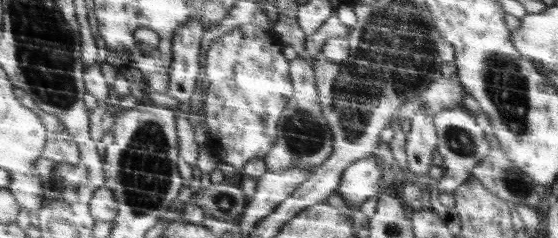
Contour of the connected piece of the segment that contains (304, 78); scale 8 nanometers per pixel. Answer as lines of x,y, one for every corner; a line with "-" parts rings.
294,57
290,63
290,73
294,73
294,89
298,89
298,93
294,93
294,101
290,101
286,117
282,117
282,137
278,137
273,149
263,158
268,172
317,168
329,160
333,151
331,129
322,113
312,65
304,58

